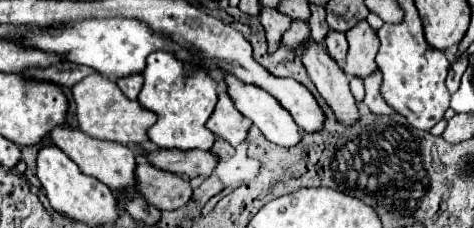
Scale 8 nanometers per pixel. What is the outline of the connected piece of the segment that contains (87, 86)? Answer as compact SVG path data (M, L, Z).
M89 74L73 86L73 98L77 104L79 128L99 140L115 140L121 144L141 144L147 138L147 130L157 122L157 116L143 108L137 100L129 100L121 88L107 76Z

